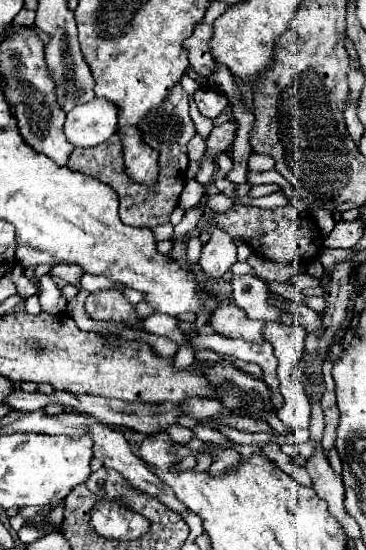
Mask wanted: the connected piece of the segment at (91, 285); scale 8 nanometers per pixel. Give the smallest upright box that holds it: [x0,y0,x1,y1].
[78,273,122,293]

